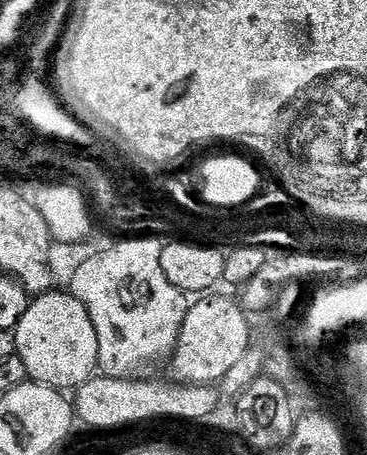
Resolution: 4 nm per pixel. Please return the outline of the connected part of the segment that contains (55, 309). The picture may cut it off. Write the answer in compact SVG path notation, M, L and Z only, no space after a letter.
M69 291L34 296L16 327L17 357L23 359L30 381L52 389L75 391L98 372L99 339L87 307Z

